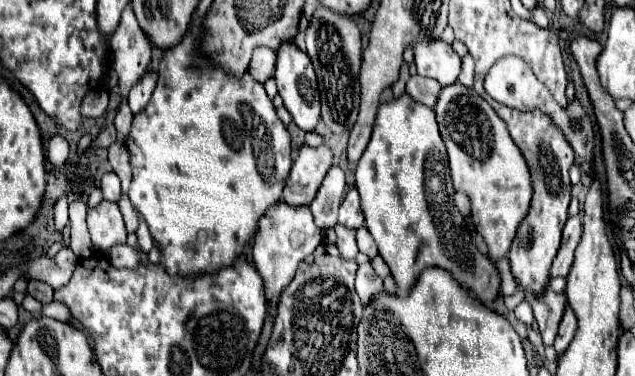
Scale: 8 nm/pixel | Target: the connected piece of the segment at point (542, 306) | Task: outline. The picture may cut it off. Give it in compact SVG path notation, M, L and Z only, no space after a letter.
M547 289L541 297L531 297L529 303L533 307L535 321L539 323L539 331L541 331L545 345L553 345L553 339L557 335L557 325L567 307L565 295Z

